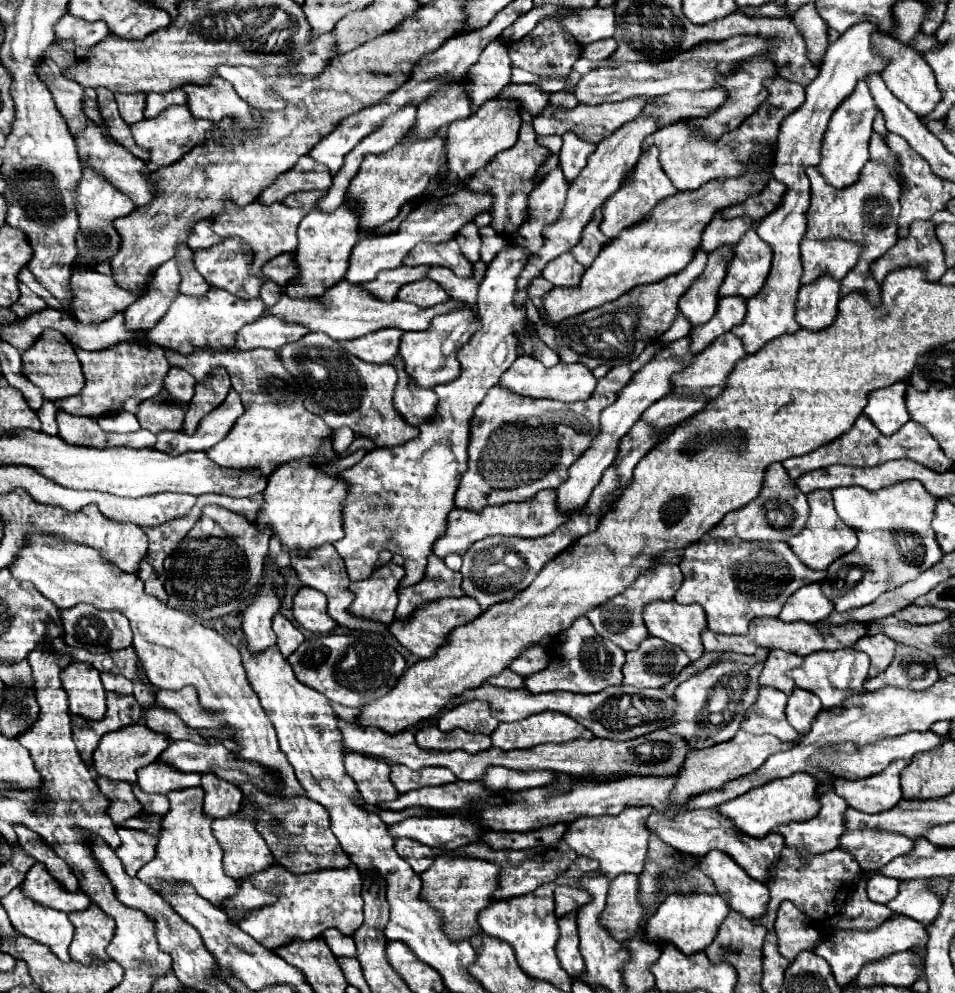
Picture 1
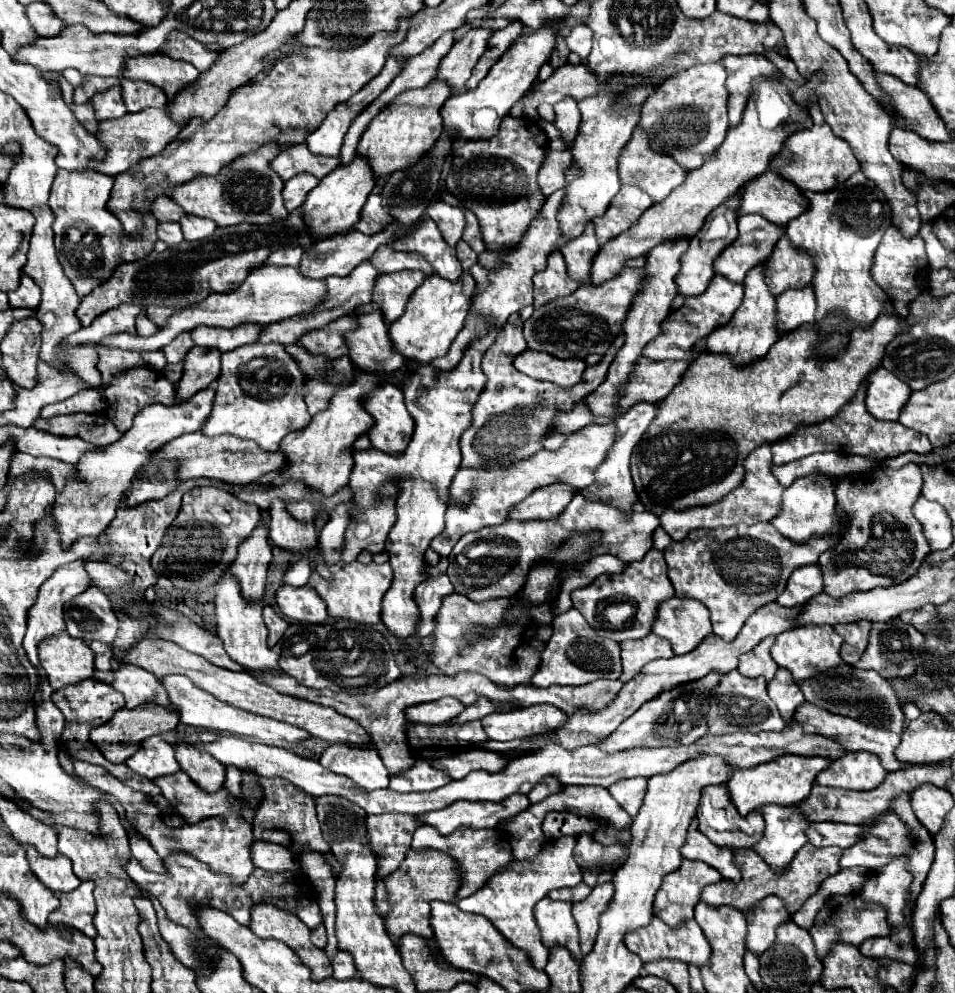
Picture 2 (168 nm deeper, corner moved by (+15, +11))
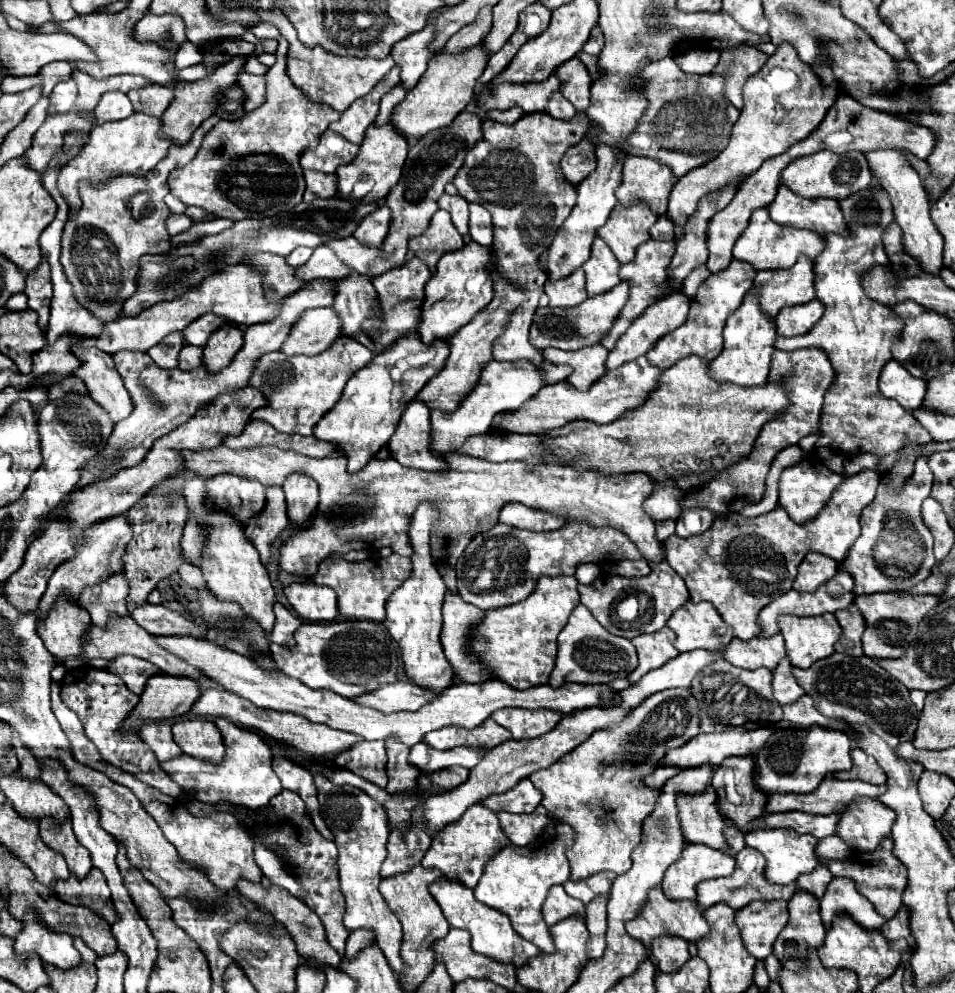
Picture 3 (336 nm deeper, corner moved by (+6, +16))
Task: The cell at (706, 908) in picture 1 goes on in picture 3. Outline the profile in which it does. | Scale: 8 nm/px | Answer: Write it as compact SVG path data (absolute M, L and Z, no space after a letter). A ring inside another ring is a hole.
M686 844L682 856L666 870L662 890L672 900L694 900L698 882L730 876L734 866L736 860L724 852L714 852L714 848L706 848L704 844Z

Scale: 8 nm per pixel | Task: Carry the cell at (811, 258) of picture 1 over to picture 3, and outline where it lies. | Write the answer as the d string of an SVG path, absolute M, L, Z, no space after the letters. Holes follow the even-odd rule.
M800 256L790 270L758 270L752 292L762 302L766 316L776 318L784 306L806 304L814 300L814 272L810 260Z

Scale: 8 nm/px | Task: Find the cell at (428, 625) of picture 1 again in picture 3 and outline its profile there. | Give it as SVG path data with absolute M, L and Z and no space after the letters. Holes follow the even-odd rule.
M542 576L526 600L510 608L486 612L486 618L472 630L472 650L498 680L518 690L548 684L556 662L556 638L566 626L572 608L580 602L576 586L578 582L574 576Z

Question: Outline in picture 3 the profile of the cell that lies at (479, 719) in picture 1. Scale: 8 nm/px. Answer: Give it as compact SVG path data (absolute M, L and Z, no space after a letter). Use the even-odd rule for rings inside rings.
M394 682L394 684L384 684L372 692L364 692L358 698L358 704L366 708L380 710L382 714L392 714L392 712L402 712L402 710L418 710L424 704L432 702L438 694L422 690L416 684L410 682Z

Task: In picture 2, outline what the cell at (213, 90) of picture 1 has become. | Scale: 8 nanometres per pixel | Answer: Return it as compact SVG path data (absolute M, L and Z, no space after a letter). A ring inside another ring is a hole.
M141 55L129 59L127 63L129 67L123 77L143 79L153 85L159 85L165 91L169 103L177 97L181 89L185 89L199 77L199 71L191 63L171 59L167 55Z

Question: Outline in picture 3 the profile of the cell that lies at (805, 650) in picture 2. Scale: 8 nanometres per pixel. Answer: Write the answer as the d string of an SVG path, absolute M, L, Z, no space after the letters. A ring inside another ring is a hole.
M834 614L820 616L780 616L780 632L786 642L786 654L792 666L810 668L814 662L834 654L834 644L842 628Z

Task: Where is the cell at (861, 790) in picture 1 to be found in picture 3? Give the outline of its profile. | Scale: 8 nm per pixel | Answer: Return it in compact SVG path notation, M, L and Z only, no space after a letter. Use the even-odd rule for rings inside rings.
M856 748L852 752L852 760L854 760L854 766L850 770L834 774L838 780L862 780L868 784L884 784L886 782L886 772L878 766L878 762L874 758L864 754L860 748Z

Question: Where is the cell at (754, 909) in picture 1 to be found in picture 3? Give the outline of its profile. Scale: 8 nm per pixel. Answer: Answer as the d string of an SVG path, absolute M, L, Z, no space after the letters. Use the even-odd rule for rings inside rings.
M714 788L702 792L702 796L682 796L682 800L678 800L678 820L682 820L686 842L706 844L728 854L726 838L722 834L724 822L716 802L718 794Z

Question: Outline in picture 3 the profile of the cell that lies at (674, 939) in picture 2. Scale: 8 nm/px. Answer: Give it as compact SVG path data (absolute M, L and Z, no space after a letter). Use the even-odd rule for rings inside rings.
M654 888L654 892L650 892L650 900L648 900L648 904L644 904L642 912L634 920L626 922L626 932L630 936L638 938L646 948L650 948L652 940L662 934L672 934L672 936L680 936L688 942L696 942L698 938L702 938L710 932L710 926L708 926L706 918L702 916L702 912L696 908L694 900L670 900L664 896L664 892L660 888Z

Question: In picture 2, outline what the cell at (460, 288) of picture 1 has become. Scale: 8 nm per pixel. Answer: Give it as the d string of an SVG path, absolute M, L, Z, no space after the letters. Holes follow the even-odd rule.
M389 245L381 247L375 257L371 257L371 261L375 263L375 267L381 273L389 273L389 271L401 271L401 269L421 269L427 275L433 275L435 269L429 267L429 263L421 257L421 253L401 253L391 249Z

